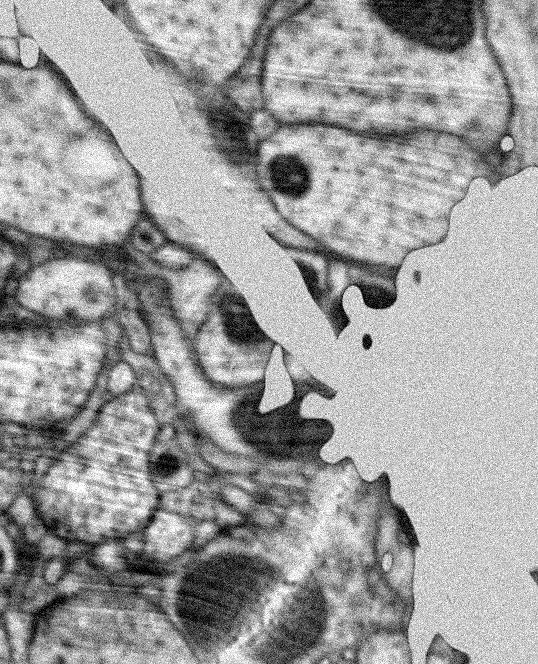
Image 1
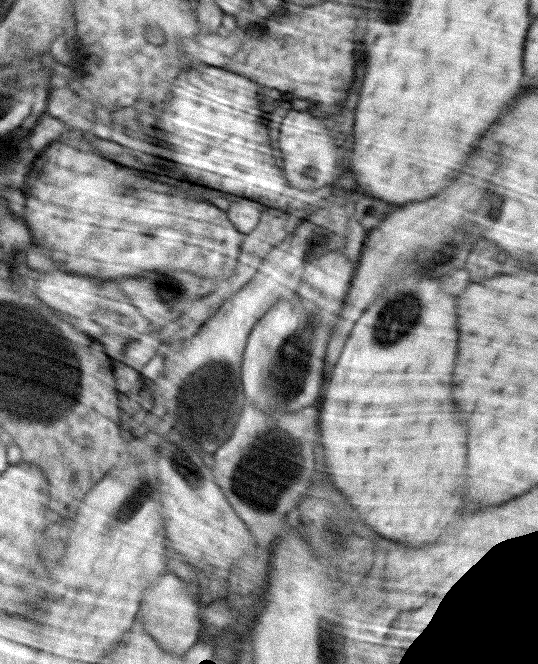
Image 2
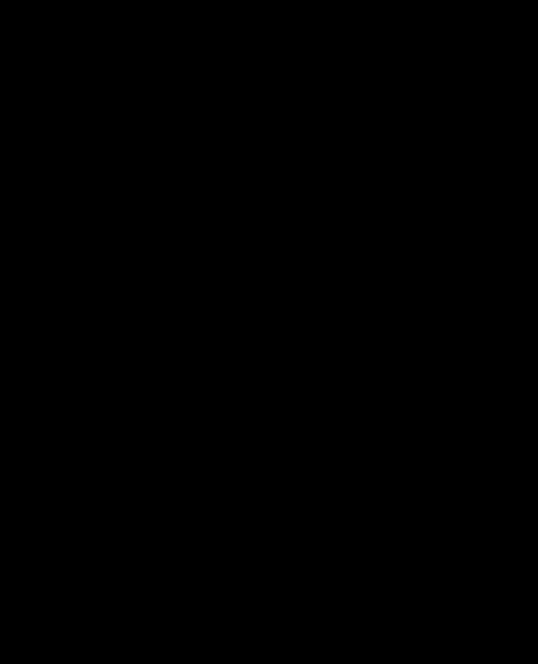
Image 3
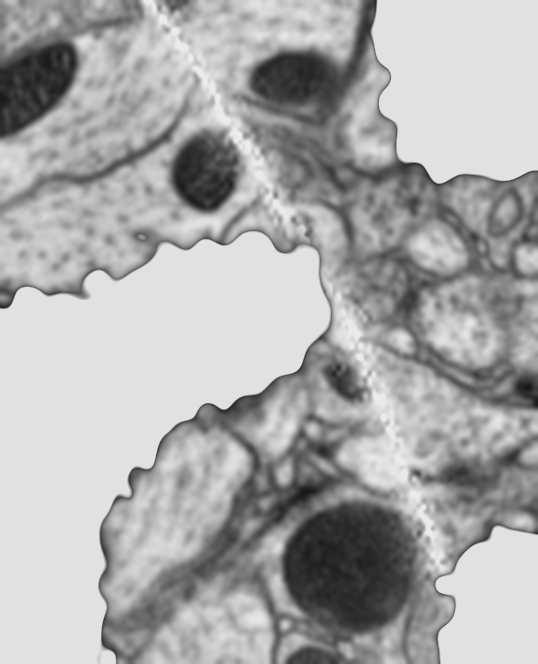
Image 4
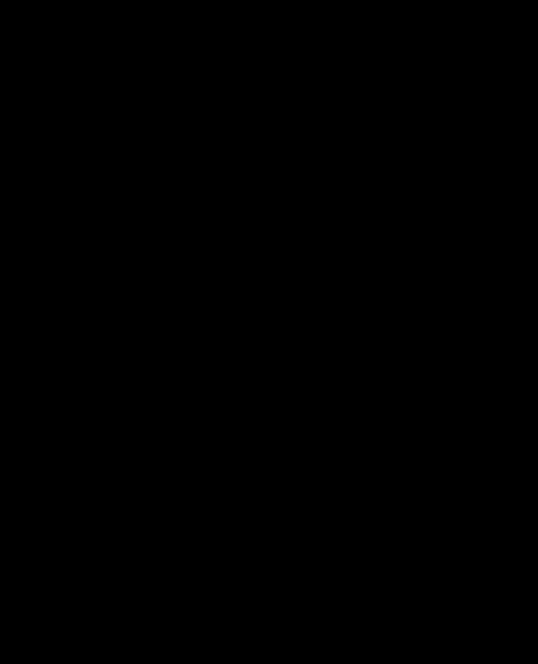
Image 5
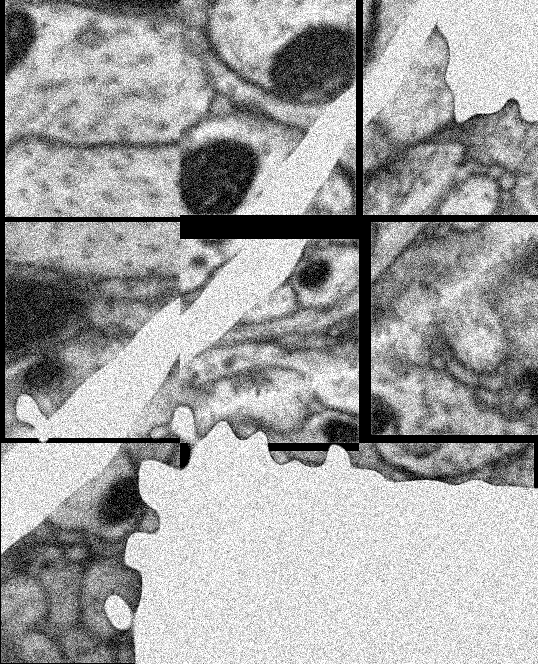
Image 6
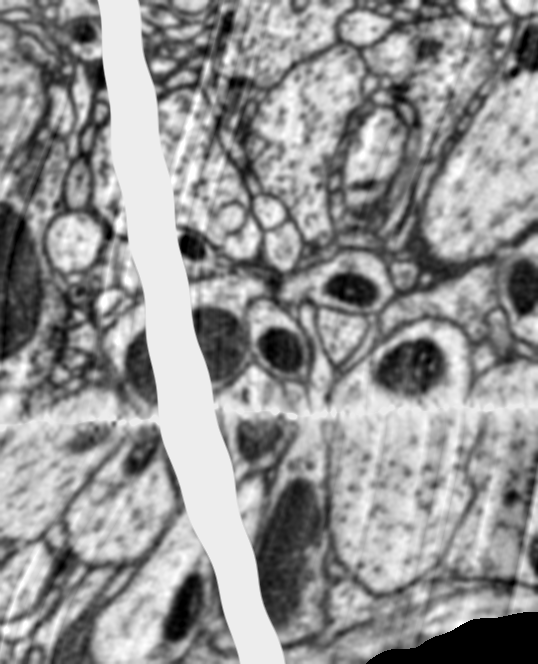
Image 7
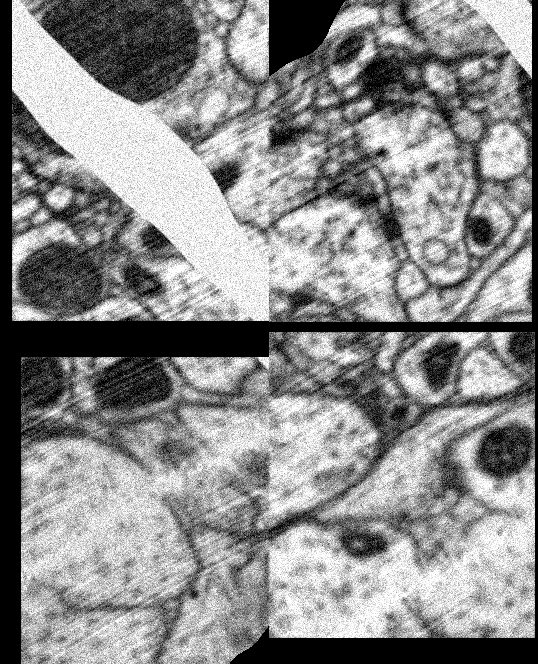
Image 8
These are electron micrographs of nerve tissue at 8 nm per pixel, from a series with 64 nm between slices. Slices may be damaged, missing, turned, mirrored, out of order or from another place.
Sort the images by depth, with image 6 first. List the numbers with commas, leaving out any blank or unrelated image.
6, 4, 7, 8, 2, 1

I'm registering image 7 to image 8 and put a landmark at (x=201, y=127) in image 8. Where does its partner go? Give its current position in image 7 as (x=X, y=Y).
(x=30, y=405)

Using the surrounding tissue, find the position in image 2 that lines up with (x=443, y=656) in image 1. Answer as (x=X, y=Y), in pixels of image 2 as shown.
(x=16, y=589)

